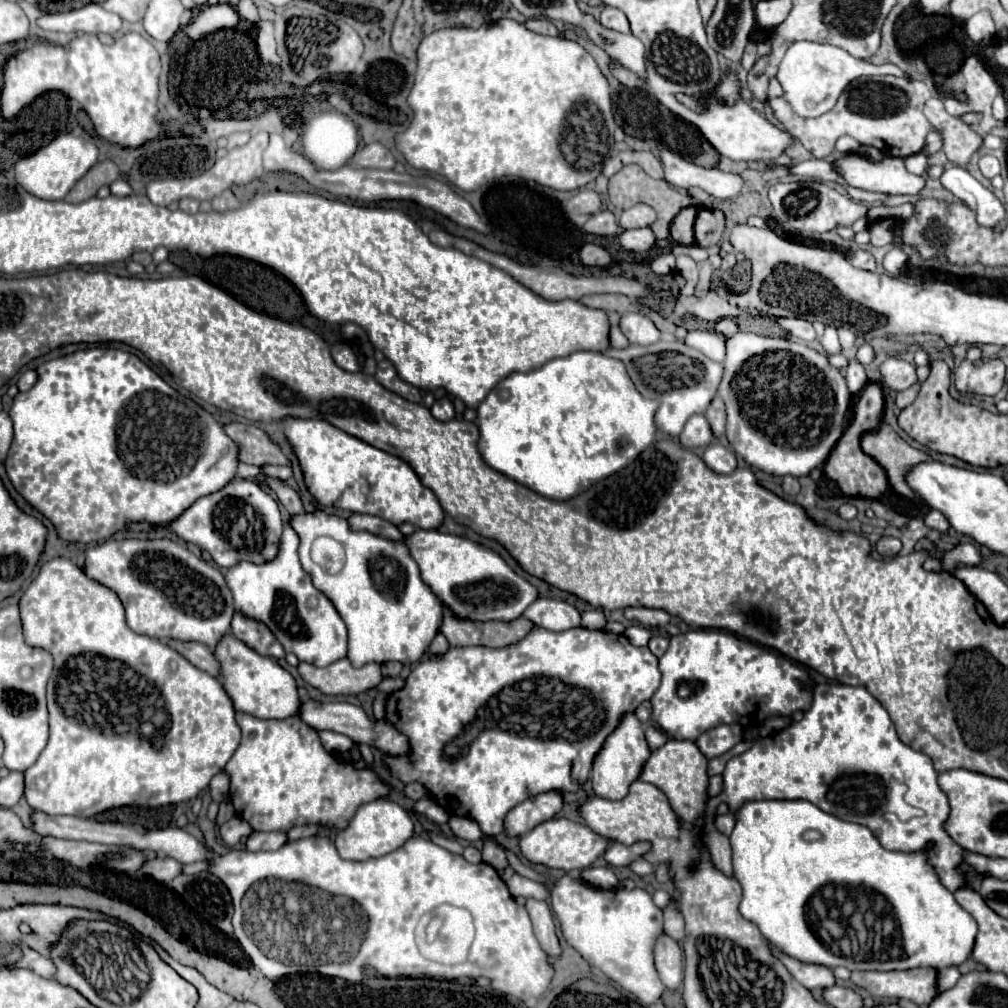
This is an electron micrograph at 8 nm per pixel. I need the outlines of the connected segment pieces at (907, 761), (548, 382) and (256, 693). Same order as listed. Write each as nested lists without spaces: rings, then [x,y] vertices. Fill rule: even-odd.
[[[842,683],[816,685],[814,701],[798,723],[756,741],[748,751],[732,757],[722,777],[724,789],[720,799],[728,803],[730,811],[728,815],[716,817],[714,825],[724,835],[732,833],[736,823],[734,813],[744,801],[804,799],[844,821],[868,827],[884,849],[924,851],[924,847],[932,843],[934,847],[928,851],[928,861],[936,869],[940,883],[950,891],[968,883],[958,869],[958,865],[964,863],[964,851],[944,829],[950,807],[946,793],[938,787],[938,773],[932,759],[898,739],[890,715],[866,687]],[[884,777],[894,777],[908,785],[906,801],[920,807],[920,817],[902,823],[894,813],[886,811]]]
[[[576,351],[568,357],[558,357],[558,359],[552,359],[548,361],[546,365],[542,365],[540,369],[534,369],[530,373],[512,373],[510,377],[506,377],[504,381],[500,381],[488,395],[486,399],[480,403],[478,407],[478,429],[480,429],[480,441],[478,441],[478,449],[480,449],[480,455],[484,457],[484,461],[496,469],[498,473],[504,473],[506,477],[514,479],[516,483],[540,493],[542,497],[548,497],[548,499],[554,499],[554,501],[568,501],[572,499],[574,495],[582,493],[584,489],[588,489],[594,481],[600,481],[600,479],[606,479],[610,475],[614,475],[616,471],[620,471],[622,467],[630,465],[652,441],[654,441],[654,435],[656,435],[656,425],[654,425],[654,411],[656,411],[656,403],[650,401],[650,399],[644,399],[634,383],[630,381],[628,373],[626,373],[626,367],[622,361],[618,359],[612,359],[608,355],[602,355],[602,353],[594,353],[594,351]],[[506,391],[508,397],[502,397],[500,393]]]
[[[226,633],[214,647],[214,657],[220,663],[220,681],[236,711],[250,713],[260,719],[286,719],[298,713],[298,689],[294,677],[282,669],[276,659],[264,657],[238,641],[232,633]]]

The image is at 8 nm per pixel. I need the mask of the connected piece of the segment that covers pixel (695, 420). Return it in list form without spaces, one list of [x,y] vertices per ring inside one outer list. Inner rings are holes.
[[[694,415],[688,419],[686,427],[680,433],[680,443],[686,449],[694,449],[694,447],[704,447],[710,445],[712,441],[712,429],[708,425],[708,421],[704,419],[704,415]]]

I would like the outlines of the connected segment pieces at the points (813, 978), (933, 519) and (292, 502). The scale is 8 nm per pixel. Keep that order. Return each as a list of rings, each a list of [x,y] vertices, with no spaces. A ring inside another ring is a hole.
[[[774,949],[774,955],[786,965],[786,969],[790,971],[790,975],[802,983],[806,989],[816,989],[816,987],[832,987],[834,985],[834,975],[828,967],[822,965],[806,965],[798,959],[792,959],[788,955],[782,955],[778,949]]]
[[[932,509],[932,511],[928,511],[928,513],[924,515],[924,523],[926,523],[930,529],[938,529],[938,531],[946,531],[946,529],[950,527],[950,523],[946,521],[946,517],[944,517],[940,511],[936,511],[936,509]]]
[[[268,477],[266,481],[268,481],[268,487],[270,487],[272,491],[276,491],[278,501],[286,507],[286,511],[288,511],[290,515],[304,513],[302,499],[300,499],[300,495],[298,495],[292,487],[288,487],[286,483],[282,483],[282,481],[278,481],[278,479],[270,479],[270,477]]]

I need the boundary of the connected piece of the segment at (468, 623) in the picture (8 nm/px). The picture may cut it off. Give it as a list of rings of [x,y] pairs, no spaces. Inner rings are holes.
[[[444,605],[442,619],[442,635],[450,641],[450,645],[466,647],[466,645],[486,645],[486,647],[504,647],[520,641],[534,627],[528,619],[514,619],[514,623],[490,621],[490,623],[474,623],[472,619],[458,619]]]

